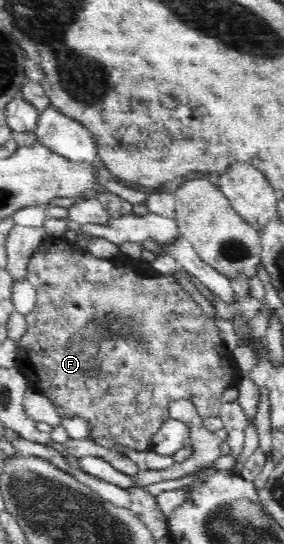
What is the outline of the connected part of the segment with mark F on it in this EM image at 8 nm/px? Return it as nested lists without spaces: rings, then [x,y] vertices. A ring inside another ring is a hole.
[[[46,235],[40,244],[34,248],[33,255],[28,263],[27,281],[32,284],[36,291],[36,306],[31,313],[25,314],[27,320],[27,333],[17,341],[17,367],[28,374],[30,384],[49,397],[53,402],[57,413],[61,417],[84,417],[91,423],[92,432],[89,438],[95,443],[113,448],[113,441],[124,443],[136,449],[145,451],[151,449],[153,435],[170,418],[170,403],[177,399],[188,399],[193,402],[201,417],[220,415],[222,408],[222,395],[229,386],[237,386],[240,381],[241,371],[233,358],[227,354],[224,341],[219,337],[219,329],[213,324],[213,320],[207,316],[200,305],[193,300],[189,292],[183,290],[176,281],[174,274],[159,277],[148,276],[138,272],[129,265],[119,265],[113,260],[94,256],[88,251],[75,250],[76,244],[66,238]]]

